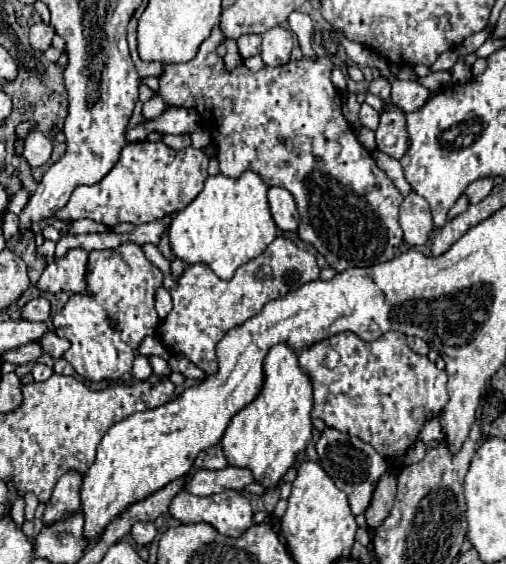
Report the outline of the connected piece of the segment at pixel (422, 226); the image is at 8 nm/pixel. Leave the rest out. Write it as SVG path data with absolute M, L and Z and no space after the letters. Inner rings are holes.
M414 191L404 197L404 203L400 205L400 227L404 231L404 241L410 247L424 245L434 229L432 213L426 199Z

